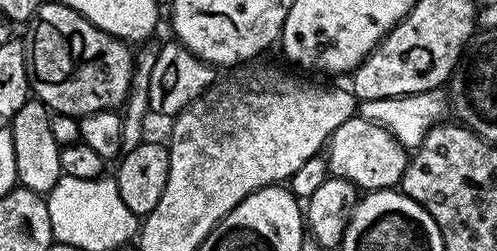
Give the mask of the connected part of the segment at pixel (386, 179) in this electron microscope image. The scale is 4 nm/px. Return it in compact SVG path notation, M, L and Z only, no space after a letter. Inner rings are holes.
M359 114L347 119L329 137L324 157L329 175L350 181L364 192L397 187L410 159L405 145L400 144L380 124Z

